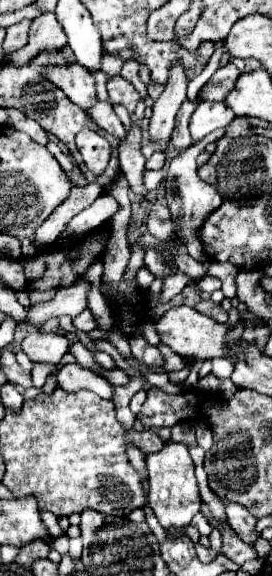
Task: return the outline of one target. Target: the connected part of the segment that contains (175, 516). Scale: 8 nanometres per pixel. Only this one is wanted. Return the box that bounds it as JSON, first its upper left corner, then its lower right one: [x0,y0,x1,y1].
[147,442,201,528]

